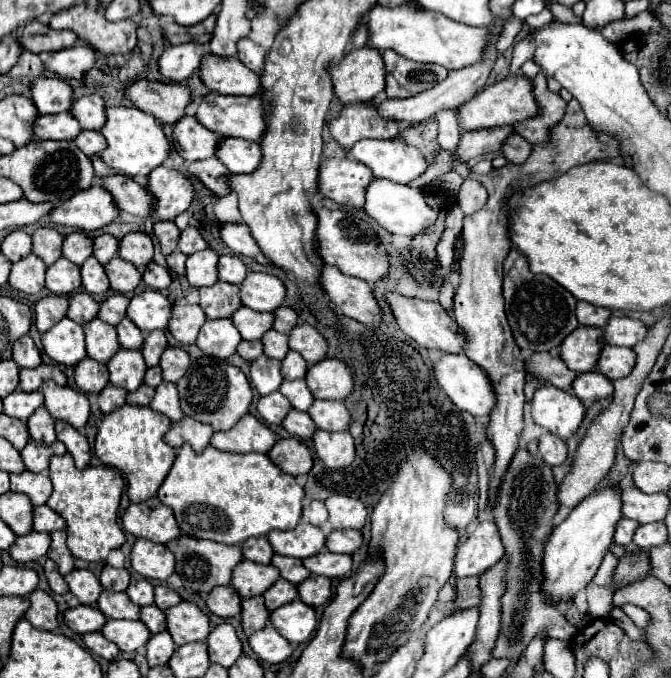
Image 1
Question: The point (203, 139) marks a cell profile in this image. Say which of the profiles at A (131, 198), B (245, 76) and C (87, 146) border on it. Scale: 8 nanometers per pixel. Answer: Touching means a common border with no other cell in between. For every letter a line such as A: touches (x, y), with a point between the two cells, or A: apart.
A: apart
B: apart
C: apart

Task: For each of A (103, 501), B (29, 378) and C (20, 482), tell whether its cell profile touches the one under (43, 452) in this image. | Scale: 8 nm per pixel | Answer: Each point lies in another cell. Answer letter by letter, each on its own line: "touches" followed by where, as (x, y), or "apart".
A: touches (52, 457)
B: apart
C: touches (36, 472)

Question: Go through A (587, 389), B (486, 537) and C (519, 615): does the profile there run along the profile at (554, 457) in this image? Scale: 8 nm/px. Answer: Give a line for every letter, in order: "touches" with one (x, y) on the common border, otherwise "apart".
A: apart
B: apart
C: touches (545, 462)

